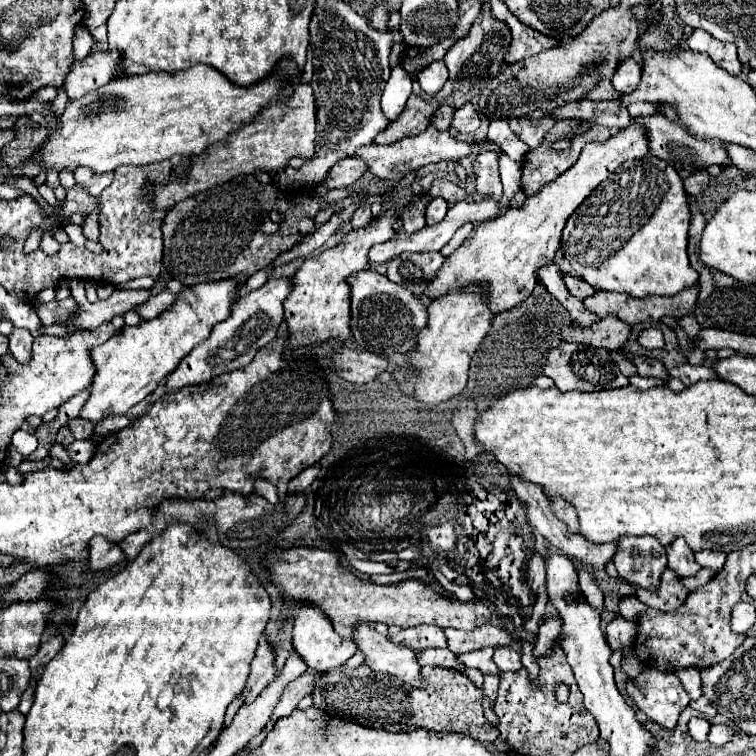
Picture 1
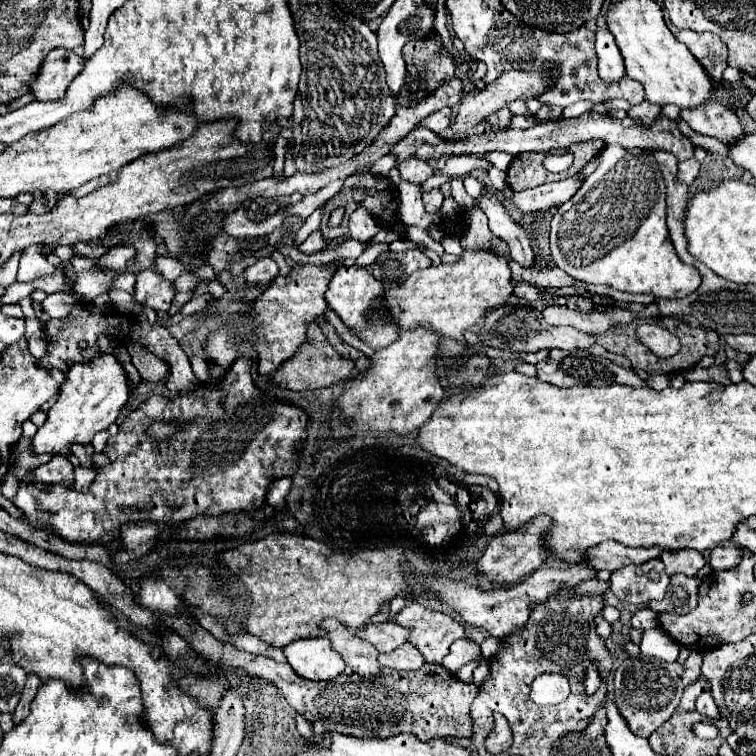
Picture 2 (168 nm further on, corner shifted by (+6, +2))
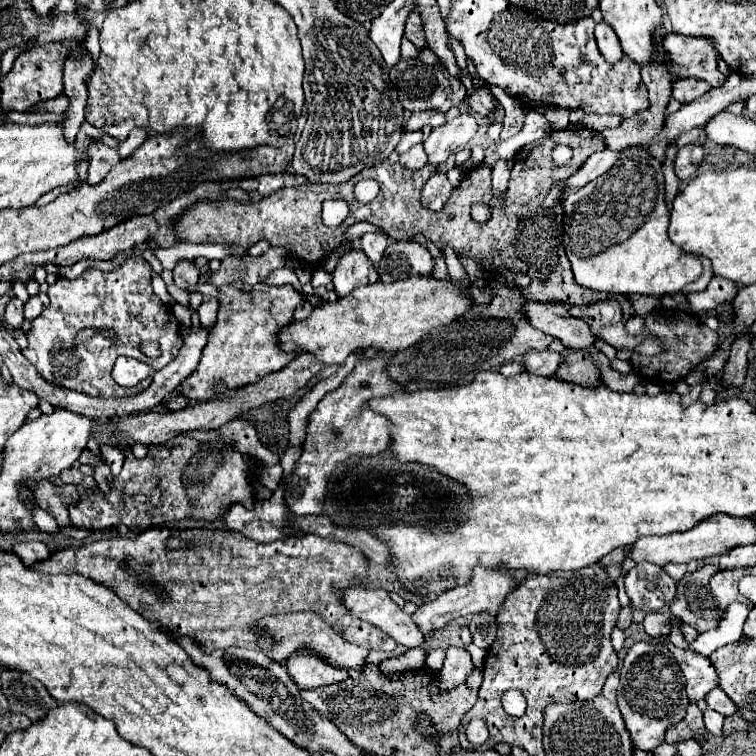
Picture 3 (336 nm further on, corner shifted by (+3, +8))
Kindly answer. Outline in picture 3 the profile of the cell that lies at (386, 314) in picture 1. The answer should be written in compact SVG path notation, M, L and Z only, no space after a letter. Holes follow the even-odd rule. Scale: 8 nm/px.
M351 250L341 256L339 264L333 270L333 286L337 296L347 296L351 290L373 284L377 280L379 274L373 268L373 262L369 262L361 250Z

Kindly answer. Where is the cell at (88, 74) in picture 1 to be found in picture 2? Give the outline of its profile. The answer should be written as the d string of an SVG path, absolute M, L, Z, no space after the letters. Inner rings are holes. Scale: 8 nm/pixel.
M54 48L42 62L42 72L34 78L30 92L36 100L60 100L74 76L84 68L84 60L64 48Z

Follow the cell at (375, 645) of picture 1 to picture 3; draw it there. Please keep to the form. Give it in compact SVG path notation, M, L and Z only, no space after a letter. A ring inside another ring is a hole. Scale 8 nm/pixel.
M295 612L295 614L279 614L279 616L271 616L265 618L257 624L263 630L269 630L269 634L277 640L277 646L269 650L269 656L275 662L281 662L285 658L289 658L297 648L309 648L317 654L321 654L327 662L343 666L343 668L353 668L353 670L363 670L367 664L367 656L369 650L357 644L351 644L343 638L341 632L337 632L321 614L317 612Z

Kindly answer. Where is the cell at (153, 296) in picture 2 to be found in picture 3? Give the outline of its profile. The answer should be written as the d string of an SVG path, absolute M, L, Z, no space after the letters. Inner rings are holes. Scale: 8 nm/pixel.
M179 260L177 266L173 268L173 280L175 280L175 286L189 290L199 280L199 268L193 266L191 260Z

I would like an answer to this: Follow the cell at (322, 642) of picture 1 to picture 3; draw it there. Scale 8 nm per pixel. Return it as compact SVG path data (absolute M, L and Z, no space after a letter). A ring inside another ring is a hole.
M301 648L287 658L287 670L299 688L317 688L341 682L349 676L345 668L329 664L327 660L309 652L307 648Z

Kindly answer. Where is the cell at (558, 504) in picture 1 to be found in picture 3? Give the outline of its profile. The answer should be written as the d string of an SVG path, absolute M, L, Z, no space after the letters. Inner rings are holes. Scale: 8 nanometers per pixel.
M477 566L473 570L473 576L467 584L461 584L461 586L455 586L451 590L445 590L443 594L439 594L435 600L431 600L429 604L421 606L415 614L413 614L413 620L417 622L417 626L421 628L421 632L425 636L429 636L433 630L437 628L443 628L449 620L453 618L459 618L459 616L469 616L469 614L477 614L477 612L487 612L491 614L493 618L497 616L497 610L503 606L505 598L519 586L517 580L513 580L511 572L509 570L501 570L501 568L483 568L483 566Z

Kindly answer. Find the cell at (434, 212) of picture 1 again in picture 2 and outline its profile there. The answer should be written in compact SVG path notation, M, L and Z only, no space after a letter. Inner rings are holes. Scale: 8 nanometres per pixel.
M436 188L436 190L428 190L428 192L424 192L422 200L424 200L426 212L430 212L430 214L436 214L436 212L440 212L440 208L442 208L444 194L442 194L442 190L440 190L440 188Z

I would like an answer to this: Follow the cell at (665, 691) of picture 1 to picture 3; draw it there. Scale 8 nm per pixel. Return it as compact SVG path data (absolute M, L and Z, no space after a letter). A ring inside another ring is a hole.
M657 642L633 644L619 668L619 674L621 684L617 690L617 700L633 744L641 750L653 750L665 742L665 730L685 716L689 706L685 694L685 676L681 674L677 662L673 662L671 652Z

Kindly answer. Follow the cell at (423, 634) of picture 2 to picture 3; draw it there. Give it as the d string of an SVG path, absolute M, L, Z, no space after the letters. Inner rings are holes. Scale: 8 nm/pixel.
M351 588L343 594L343 602L353 616L385 630L389 636L395 638L397 644L403 644L407 648L427 646L427 638L413 622L413 614L405 612L393 600L389 600L385 590Z

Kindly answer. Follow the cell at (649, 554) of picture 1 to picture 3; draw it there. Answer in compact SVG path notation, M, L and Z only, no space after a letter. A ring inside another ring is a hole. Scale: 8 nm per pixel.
M639 562L625 576L625 590L631 604L643 612L657 612L675 598L675 580L663 566Z

